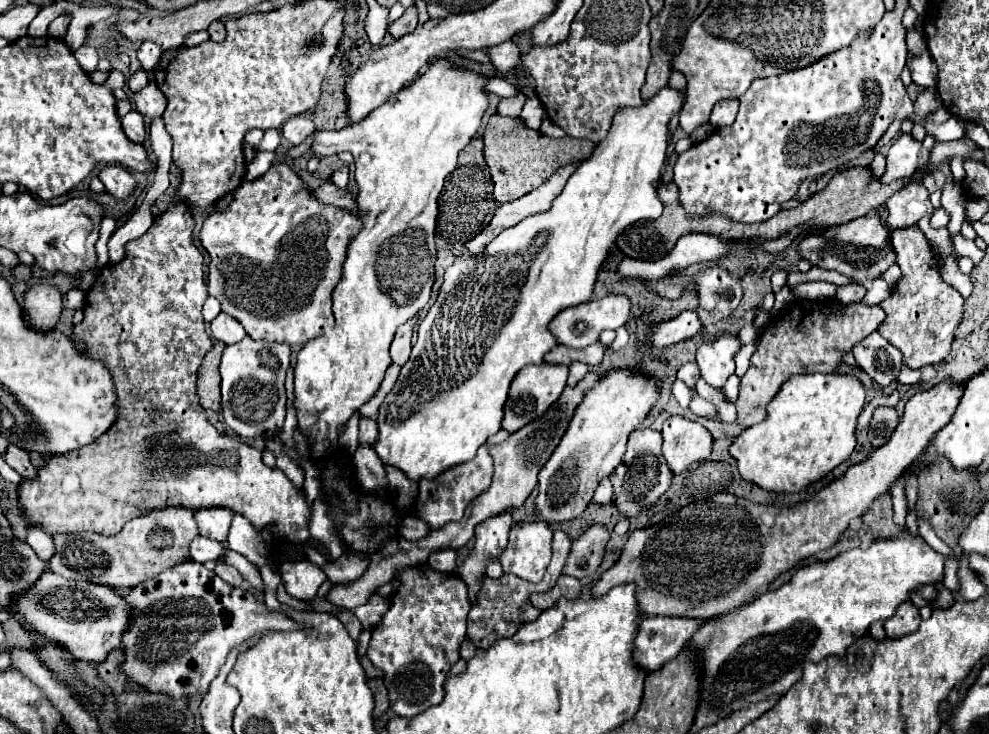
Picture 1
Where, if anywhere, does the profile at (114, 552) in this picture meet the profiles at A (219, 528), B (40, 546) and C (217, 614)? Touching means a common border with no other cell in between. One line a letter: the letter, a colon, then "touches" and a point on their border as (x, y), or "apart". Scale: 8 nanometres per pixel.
A: touches (196, 522)
B: touches (53, 547)
C: touches (156, 575)

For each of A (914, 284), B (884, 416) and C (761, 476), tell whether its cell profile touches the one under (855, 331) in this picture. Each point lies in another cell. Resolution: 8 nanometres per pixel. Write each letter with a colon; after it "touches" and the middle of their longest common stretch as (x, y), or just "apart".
A: touches (885, 316)
B: apart
C: touches (780, 389)

